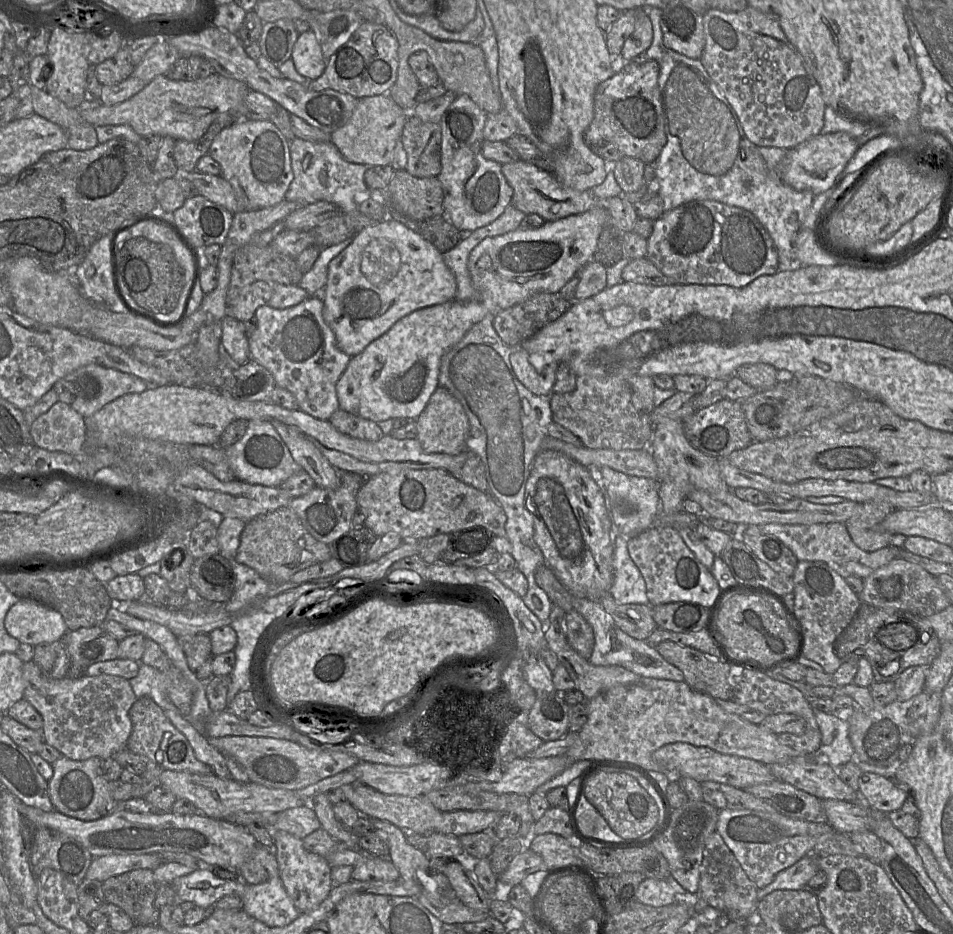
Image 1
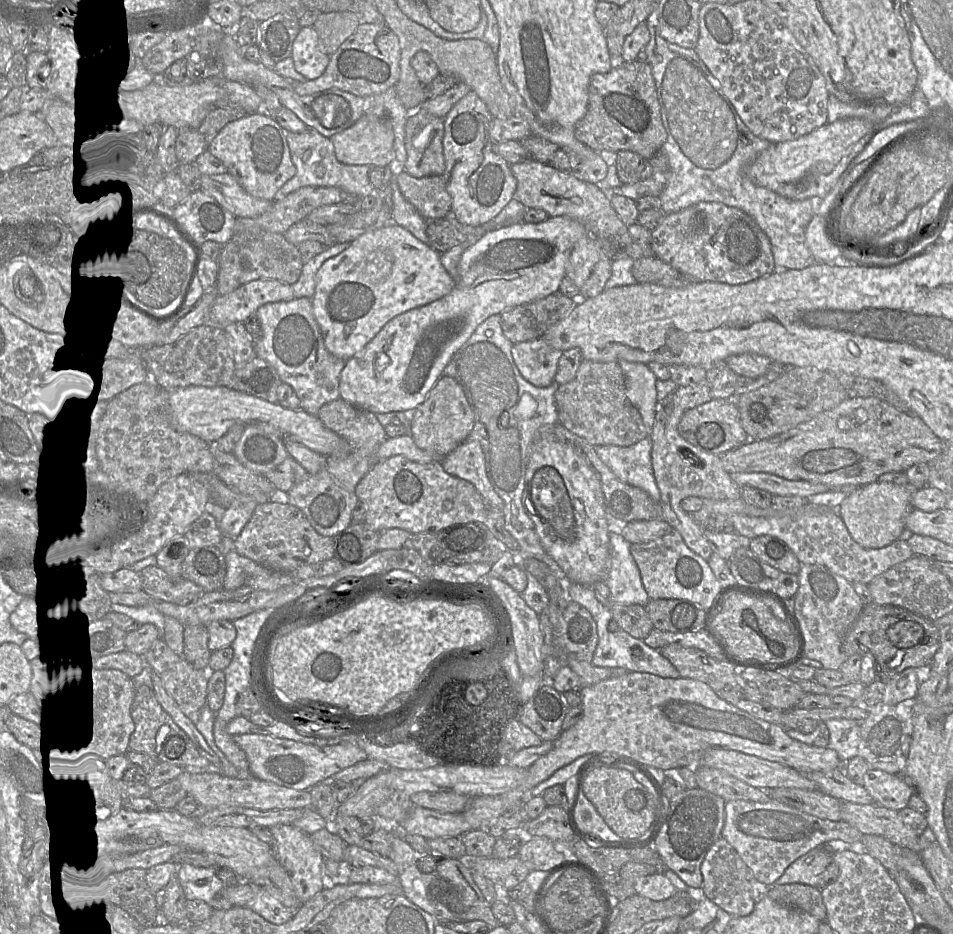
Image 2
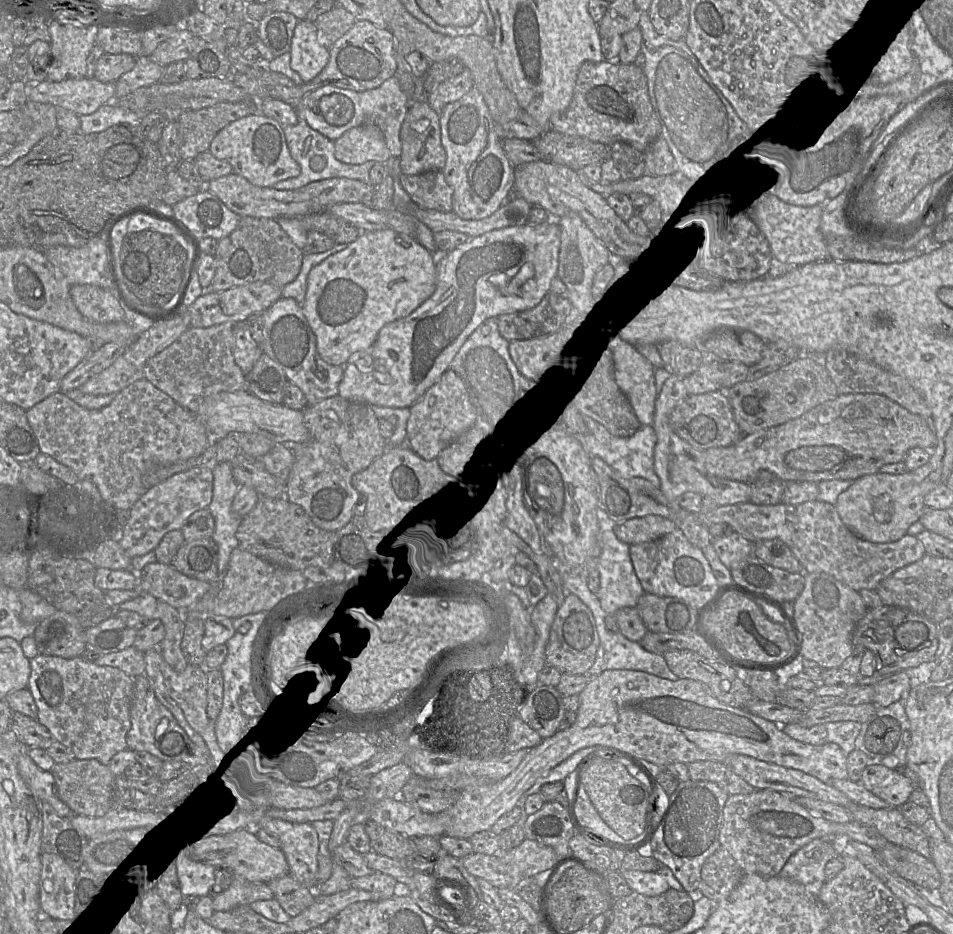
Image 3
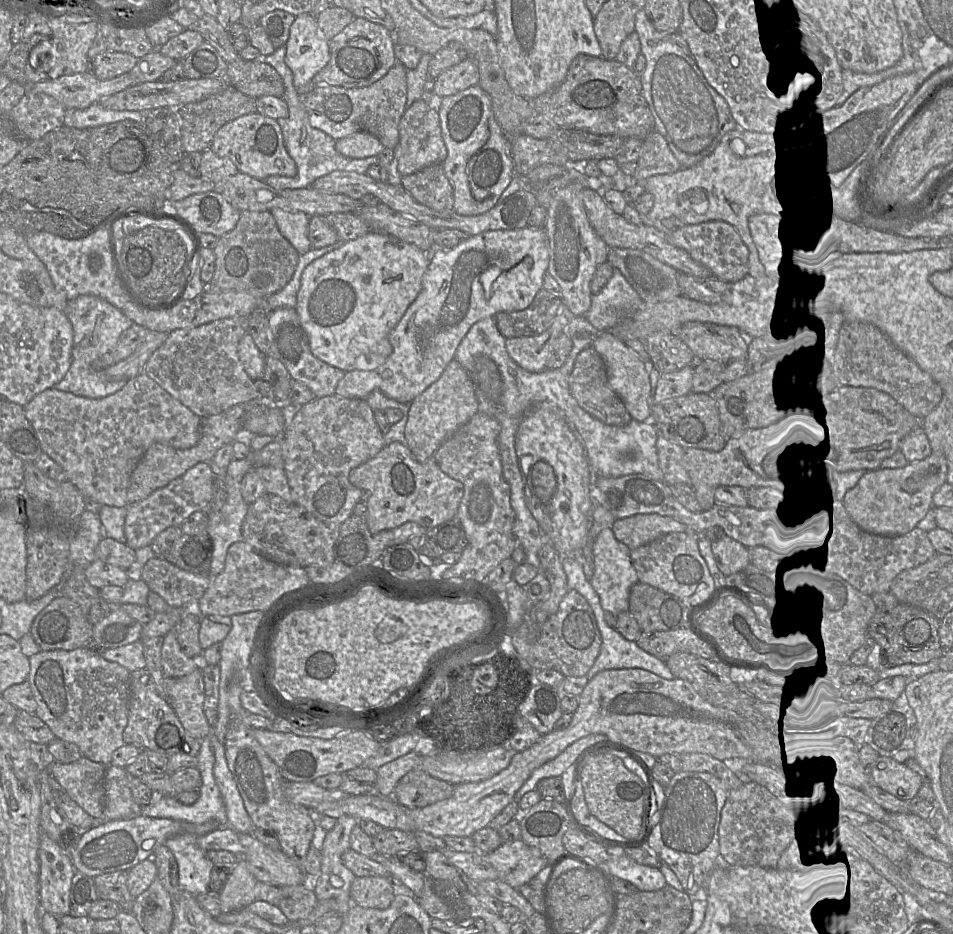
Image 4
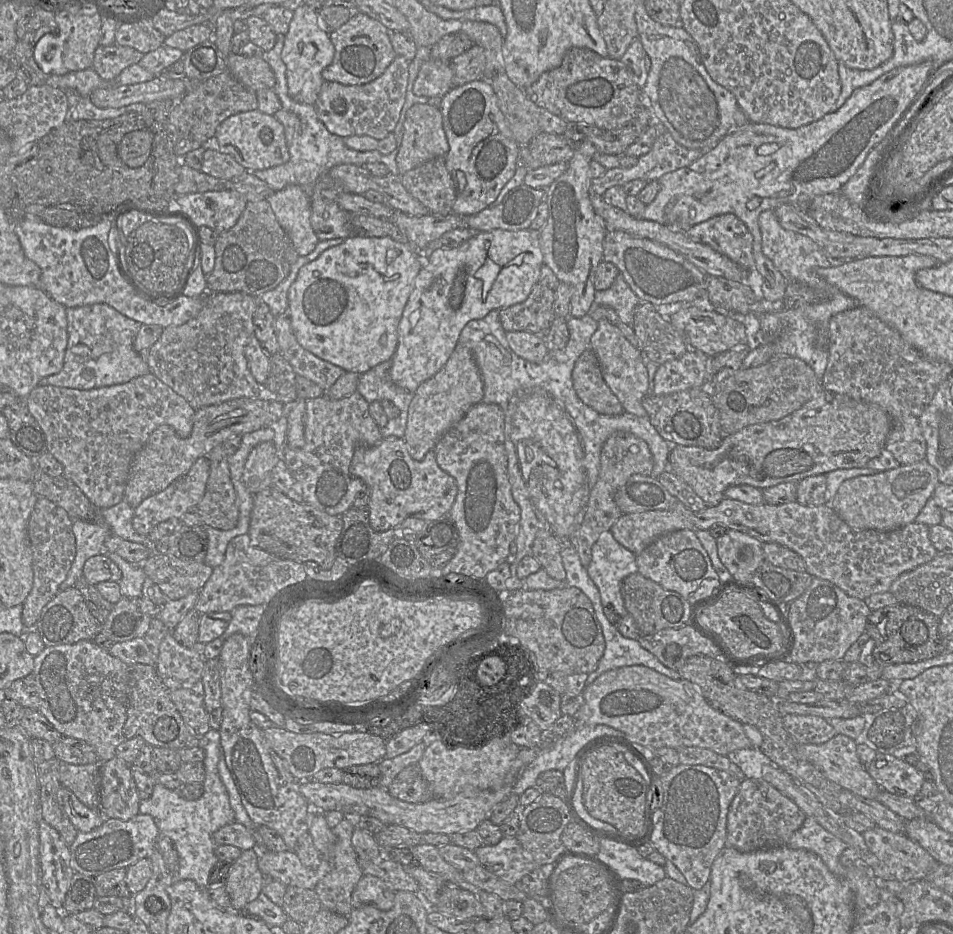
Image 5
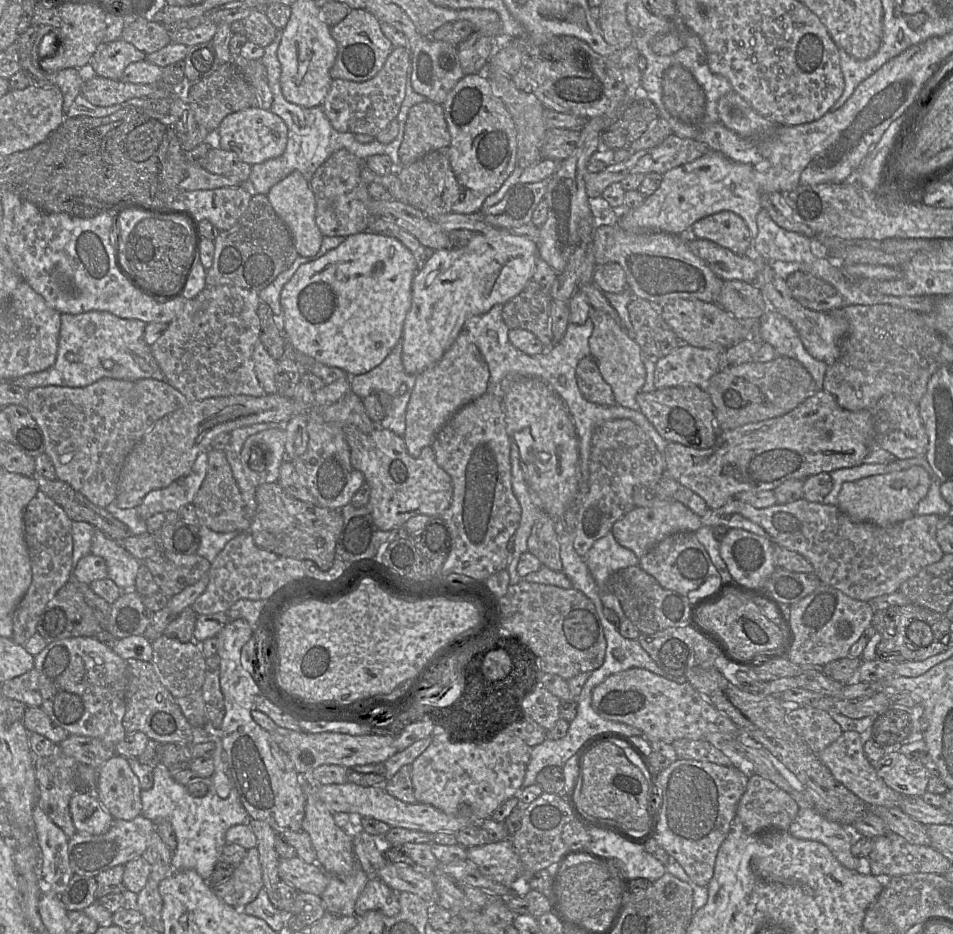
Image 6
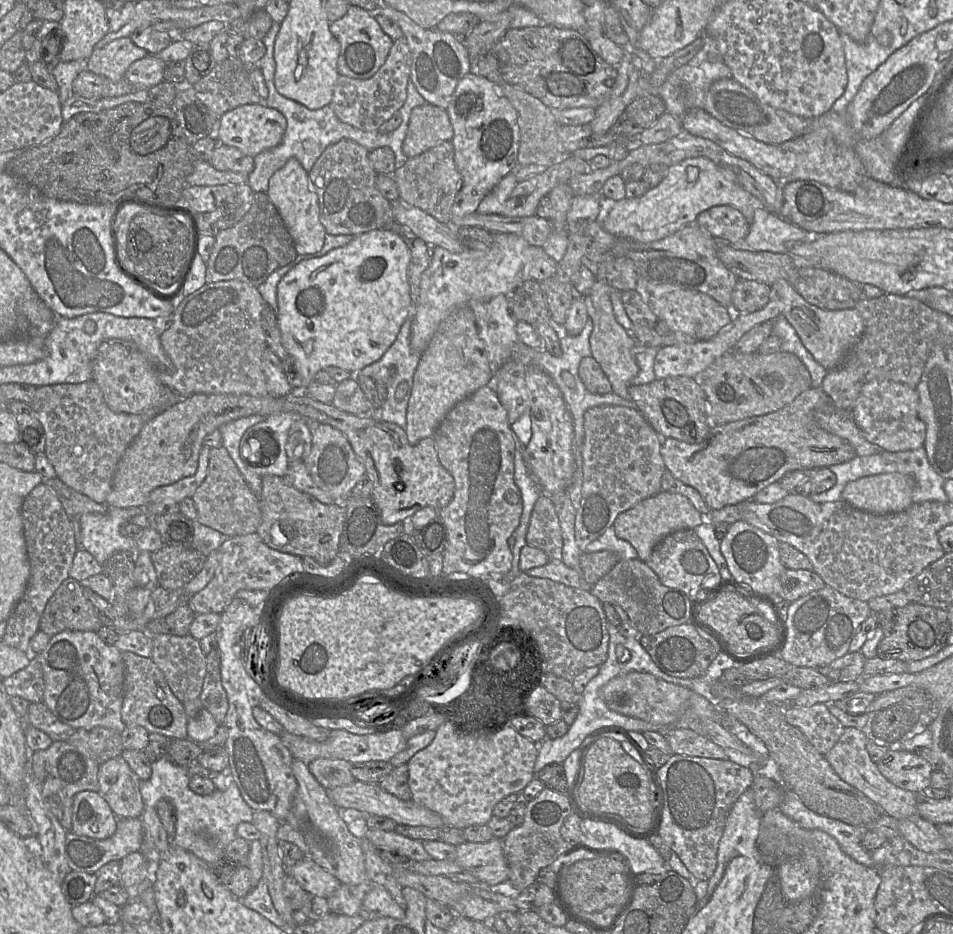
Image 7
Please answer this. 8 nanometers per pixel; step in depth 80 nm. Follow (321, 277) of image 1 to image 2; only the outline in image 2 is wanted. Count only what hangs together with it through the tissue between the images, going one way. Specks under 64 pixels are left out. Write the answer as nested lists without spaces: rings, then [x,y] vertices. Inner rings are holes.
[[[349,242],[334,244],[305,263],[297,282],[292,284],[295,298],[312,299],[316,288],[316,274],[322,264],[349,247]]]

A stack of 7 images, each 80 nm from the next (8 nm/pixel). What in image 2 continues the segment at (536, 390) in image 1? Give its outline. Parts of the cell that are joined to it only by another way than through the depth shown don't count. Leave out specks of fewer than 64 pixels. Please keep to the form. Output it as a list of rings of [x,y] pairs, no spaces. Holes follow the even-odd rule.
[[[543,338],[514,344],[511,349],[513,362],[520,375],[538,388],[548,387],[554,382],[562,353]]]

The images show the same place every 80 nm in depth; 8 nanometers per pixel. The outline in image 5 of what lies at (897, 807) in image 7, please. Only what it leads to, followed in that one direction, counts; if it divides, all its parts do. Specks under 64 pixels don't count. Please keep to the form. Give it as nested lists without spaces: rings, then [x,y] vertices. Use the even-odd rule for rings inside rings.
[[[836,734],[823,744],[799,745],[799,753],[818,768],[827,779],[855,795],[876,800],[882,789],[862,766],[856,751],[857,742],[843,734]]]

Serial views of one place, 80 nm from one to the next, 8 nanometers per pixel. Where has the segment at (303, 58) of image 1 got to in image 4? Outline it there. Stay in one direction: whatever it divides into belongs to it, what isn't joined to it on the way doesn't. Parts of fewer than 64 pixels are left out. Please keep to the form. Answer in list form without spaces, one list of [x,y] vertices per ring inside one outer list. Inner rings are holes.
[[[311,13],[295,17],[286,42],[285,64],[293,74],[298,94],[312,90],[312,80],[330,60],[329,41],[320,33]]]

